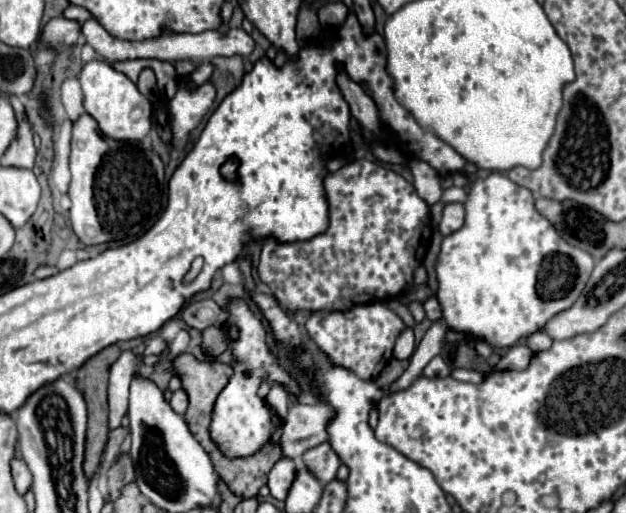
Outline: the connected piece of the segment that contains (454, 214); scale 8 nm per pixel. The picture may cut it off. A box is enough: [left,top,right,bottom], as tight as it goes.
[439,203,465,237]

